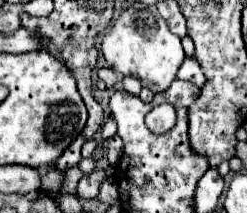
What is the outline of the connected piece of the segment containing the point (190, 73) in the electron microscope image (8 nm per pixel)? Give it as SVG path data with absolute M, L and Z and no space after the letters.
M186 57L186 61L182 63L182 67L180 67L180 71L178 71L178 79L192 81L192 83L198 85L198 87L204 87L204 83L206 83L206 77L204 77L198 61L196 61L196 59L190 59L190 57Z

